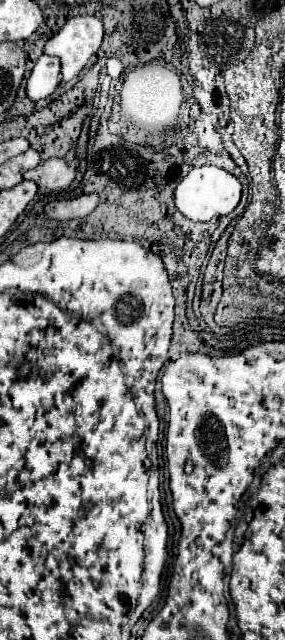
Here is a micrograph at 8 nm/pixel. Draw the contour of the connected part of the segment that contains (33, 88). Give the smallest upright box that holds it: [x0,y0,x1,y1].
[27,55,61,101]

